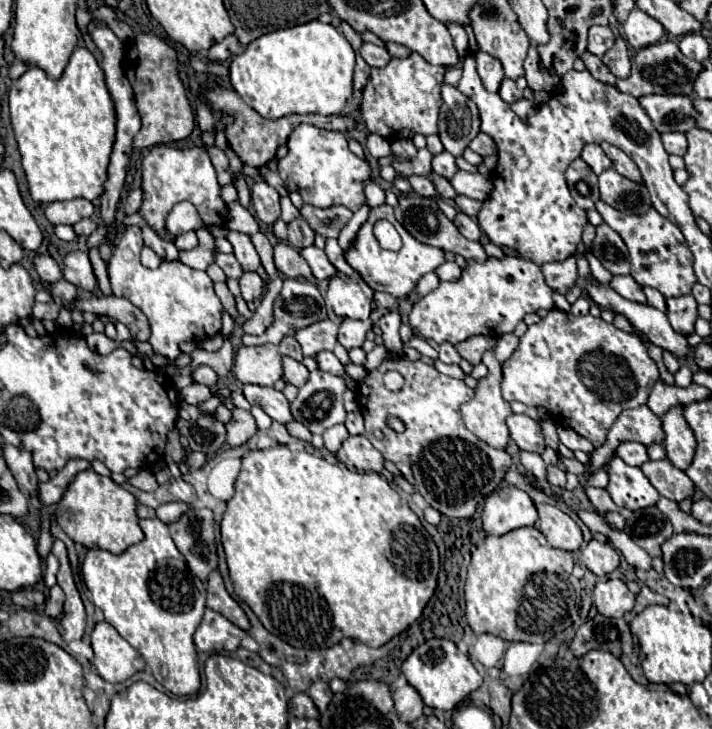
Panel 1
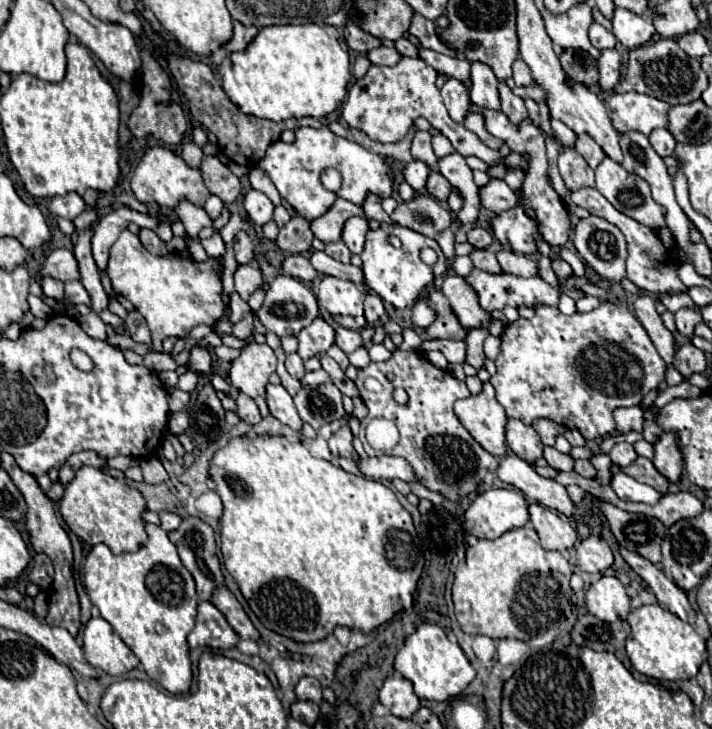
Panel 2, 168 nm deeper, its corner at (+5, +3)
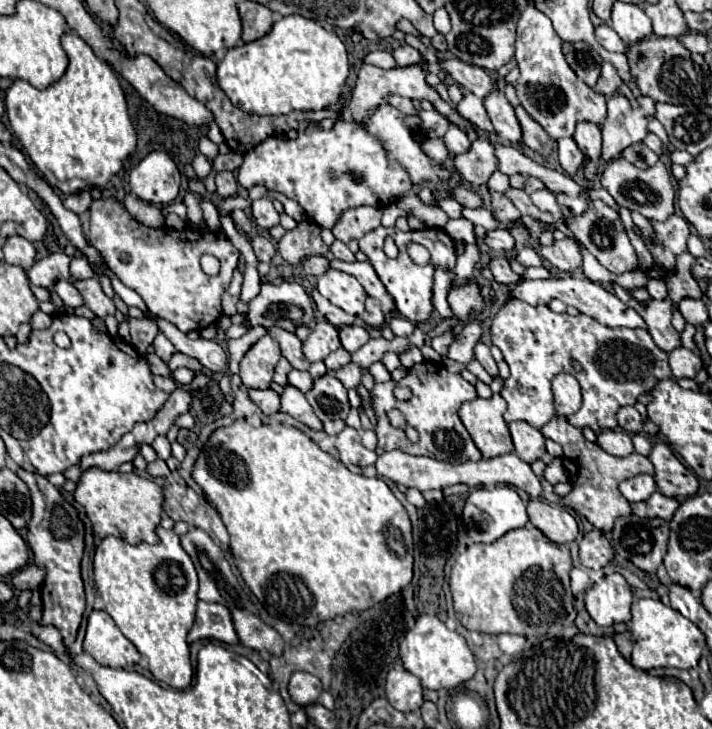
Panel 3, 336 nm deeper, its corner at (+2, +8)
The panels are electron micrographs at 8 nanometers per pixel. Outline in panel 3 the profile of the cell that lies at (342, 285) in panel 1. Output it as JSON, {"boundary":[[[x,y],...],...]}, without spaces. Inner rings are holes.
{"boundary":[[[328,269],[318,277],[316,287],[332,305],[340,307],[348,315],[360,315],[364,311],[364,301],[368,295],[352,275]]]}

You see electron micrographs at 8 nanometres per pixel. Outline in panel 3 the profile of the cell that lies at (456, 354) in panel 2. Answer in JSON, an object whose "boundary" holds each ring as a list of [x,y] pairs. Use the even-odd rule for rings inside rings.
{"boundary":[[[472,319],[464,325],[464,329],[456,335],[454,343],[448,347],[448,357],[458,363],[470,363],[474,359],[474,345],[482,337],[482,323],[478,319]]]}

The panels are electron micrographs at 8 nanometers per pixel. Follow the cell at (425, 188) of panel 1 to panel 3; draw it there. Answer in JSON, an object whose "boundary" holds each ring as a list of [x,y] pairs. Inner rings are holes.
{"boundary":[[[456,187],[456,189],[454,189],[454,197],[456,197],[456,201],[458,201],[462,207],[470,207],[470,209],[482,207],[482,197],[480,197],[478,193],[474,193],[474,191]]]}

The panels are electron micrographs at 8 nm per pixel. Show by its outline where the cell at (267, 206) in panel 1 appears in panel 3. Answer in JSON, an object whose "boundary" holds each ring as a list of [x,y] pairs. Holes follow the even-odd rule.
{"boundary":[[[262,197],[262,199],[256,199],[256,201],[252,203],[252,215],[254,215],[256,223],[258,223],[262,229],[272,229],[274,225],[280,223],[280,215],[276,213],[272,201],[268,201],[268,199],[264,199],[264,197]]]}

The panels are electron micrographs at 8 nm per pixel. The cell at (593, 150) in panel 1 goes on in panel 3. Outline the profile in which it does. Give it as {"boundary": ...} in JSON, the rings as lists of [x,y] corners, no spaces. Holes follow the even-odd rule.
{"boundary":[[[582,121],[576,125],[574,131],[574,141],[578,143],[580,151],[590,157],[590,159],[600,159],[600,145],[602,145],[602,137],[600,137],[600,127],[596,123],[590,121]]]}

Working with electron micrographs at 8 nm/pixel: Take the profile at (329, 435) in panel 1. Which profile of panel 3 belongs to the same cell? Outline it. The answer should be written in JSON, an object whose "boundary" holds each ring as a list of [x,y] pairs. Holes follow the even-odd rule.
{"boundary":[[[346,427],[336,435],[336,449],[340,455],[340,461],[344,465],[358,465],[358,467],[368,467],[376,463],[376,453],[366,449],[360,441],[360,435],[356,429]]]}

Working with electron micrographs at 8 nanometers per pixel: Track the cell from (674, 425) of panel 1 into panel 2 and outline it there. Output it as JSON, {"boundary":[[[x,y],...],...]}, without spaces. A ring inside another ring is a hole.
{"boundary":[[[663,432],[653,446],[655,446],[655,458],[653,458],[655,468],[671,482],[679,482],[685,466],[683,450],[679,448],[679,436],[675,436],[675,432]]]}

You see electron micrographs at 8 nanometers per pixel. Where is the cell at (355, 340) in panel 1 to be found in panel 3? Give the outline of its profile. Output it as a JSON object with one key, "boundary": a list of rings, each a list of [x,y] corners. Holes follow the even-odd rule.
{"boundary":[[[342,325],[340,329],[340,341],[342,341],[342,347],[348,351],[348,353],[354,353],[358,351],[362,345],[368,343],[370,335],[364,327],[360,325]]]}

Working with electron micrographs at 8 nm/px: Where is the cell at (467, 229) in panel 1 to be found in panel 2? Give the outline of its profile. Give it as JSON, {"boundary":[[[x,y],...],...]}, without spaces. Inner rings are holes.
{"boundary":[[[473,228],[473,230],[469,230],[469,234],[467,234],[467,242],[473,244],[475,248],[485,248],[485,246],[491,244],[491,240],[493,240],[493,236],[491,236],[491,232],[485,230],[485,228]]]}

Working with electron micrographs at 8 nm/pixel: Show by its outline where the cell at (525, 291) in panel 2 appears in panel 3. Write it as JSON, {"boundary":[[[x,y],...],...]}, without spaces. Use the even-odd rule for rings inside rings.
{"boundary":[[[522,279],[512,295],[520,301],[526,301],[530,305],[548,305],[550,299],[560,299],[566,305],[576,307],[580,313],[594,317],[598,323],[606,325],[606,327],[642,327],[646,329],[646,321],[626,303],[622,303],[614,293],[608,293],[606,289],[600,287],[600,283],[592,283],[590,279],[542,279],[542,281],[526,281]]]}

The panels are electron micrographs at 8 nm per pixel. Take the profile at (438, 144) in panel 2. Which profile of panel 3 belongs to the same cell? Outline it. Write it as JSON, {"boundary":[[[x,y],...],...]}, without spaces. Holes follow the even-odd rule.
{"boundary":[[[450,125],[448,127],[448,131],[446,131],[446,135],[444,135],[444,141],[446,141],[446,145],[448,145],[448,149],[450,149],[450,155],[462,155],[462,153],[466,153],[468,149],[470,149],[470,139],[468,139],[468,135],[460,129],[460,127],[454,127],[454,125]]]}

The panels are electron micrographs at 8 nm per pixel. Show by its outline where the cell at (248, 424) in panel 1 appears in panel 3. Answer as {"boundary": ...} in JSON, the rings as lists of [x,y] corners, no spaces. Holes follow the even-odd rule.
{"boundary":[[[250,389],[250,399],[262,409],[262,413],[272,415],[280,411],[280,395],[274,389],[264,389],[264,391],[254,391]]]}

